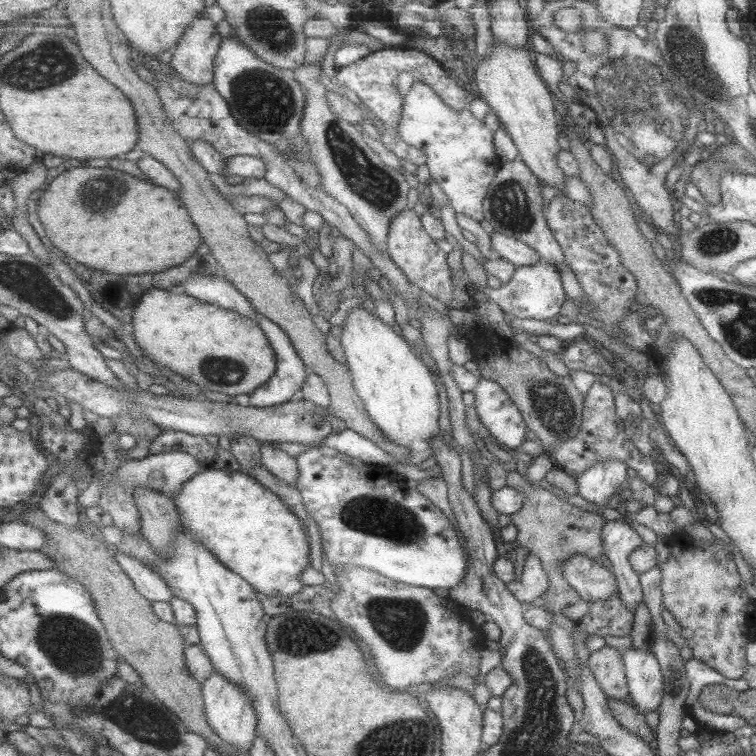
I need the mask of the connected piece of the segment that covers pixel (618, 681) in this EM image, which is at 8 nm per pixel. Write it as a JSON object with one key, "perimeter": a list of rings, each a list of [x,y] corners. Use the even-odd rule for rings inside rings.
{"perimeter":[[[606,644],[590,654],[588,667],[607,697],[622,700],[629,695],[626,668],[620,650]]]}

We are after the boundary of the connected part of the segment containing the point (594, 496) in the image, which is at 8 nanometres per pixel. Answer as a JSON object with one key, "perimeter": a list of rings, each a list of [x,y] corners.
{"perimeter":[[[604,460],[596,462],[595,466],[587,468],[587,470],[579,476],[575,482],[578,486],[578,494],[595,505],[608,507],[608,500],[616,491],[621,490],[621,484],[630,476],[630,468],[620,460]]]}

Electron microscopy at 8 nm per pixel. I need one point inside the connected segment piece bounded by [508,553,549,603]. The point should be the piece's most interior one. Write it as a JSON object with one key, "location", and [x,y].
{"location":[534,582]}

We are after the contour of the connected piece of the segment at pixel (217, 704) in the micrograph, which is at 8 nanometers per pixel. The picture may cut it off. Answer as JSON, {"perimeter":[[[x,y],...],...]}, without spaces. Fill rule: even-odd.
{"perimeter":[[[215,671],[204,685],[206,714],[208,714],[210,723],[214,725],[214,729],[234,747],[244,749],[244,751],[252,750],[260,726],[258,709],[254,705],[254,695],[250,691],[246,691],[242,685],[236,685],[234,681],[230,681],[220,671]]]}

